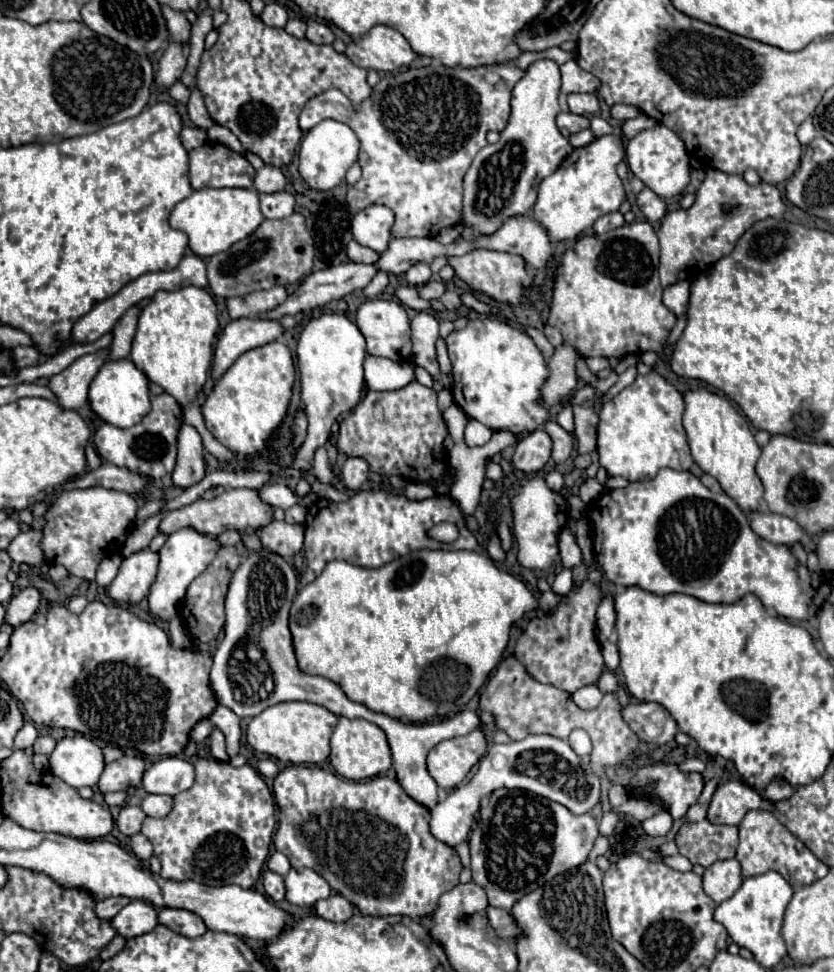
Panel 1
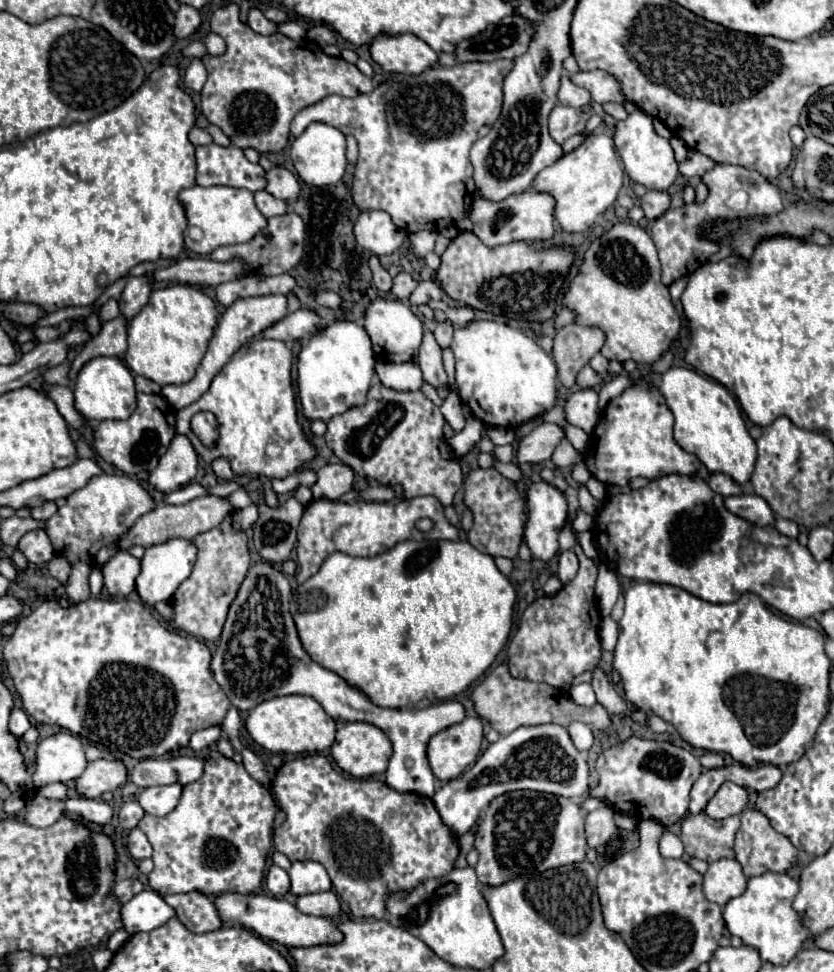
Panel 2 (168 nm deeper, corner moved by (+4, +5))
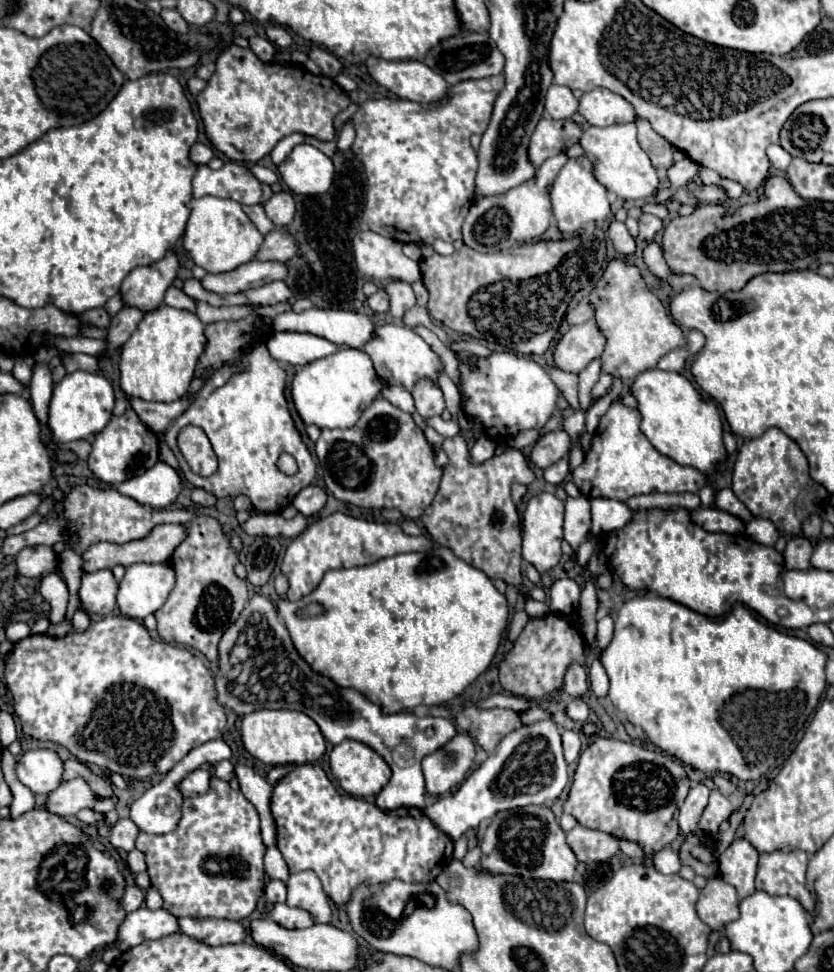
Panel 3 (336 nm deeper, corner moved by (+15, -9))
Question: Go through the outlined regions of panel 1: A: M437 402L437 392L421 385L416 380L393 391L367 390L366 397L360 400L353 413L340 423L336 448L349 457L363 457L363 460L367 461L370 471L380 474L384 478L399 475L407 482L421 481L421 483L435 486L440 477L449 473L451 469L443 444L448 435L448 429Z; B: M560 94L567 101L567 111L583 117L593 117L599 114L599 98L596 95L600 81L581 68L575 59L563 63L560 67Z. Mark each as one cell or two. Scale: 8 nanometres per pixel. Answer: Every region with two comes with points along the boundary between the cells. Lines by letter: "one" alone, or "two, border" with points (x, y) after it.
A: one
B: two, border (595, 93), (570, 93), (564, 97)

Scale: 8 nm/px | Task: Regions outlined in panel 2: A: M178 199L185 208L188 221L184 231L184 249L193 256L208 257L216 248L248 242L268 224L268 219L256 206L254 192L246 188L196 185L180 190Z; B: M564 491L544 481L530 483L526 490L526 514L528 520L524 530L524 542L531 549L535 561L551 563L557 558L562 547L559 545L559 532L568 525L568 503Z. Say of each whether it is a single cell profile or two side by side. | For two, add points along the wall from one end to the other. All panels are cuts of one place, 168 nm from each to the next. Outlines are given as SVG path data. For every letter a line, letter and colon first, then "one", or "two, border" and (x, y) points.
A: one
B: one

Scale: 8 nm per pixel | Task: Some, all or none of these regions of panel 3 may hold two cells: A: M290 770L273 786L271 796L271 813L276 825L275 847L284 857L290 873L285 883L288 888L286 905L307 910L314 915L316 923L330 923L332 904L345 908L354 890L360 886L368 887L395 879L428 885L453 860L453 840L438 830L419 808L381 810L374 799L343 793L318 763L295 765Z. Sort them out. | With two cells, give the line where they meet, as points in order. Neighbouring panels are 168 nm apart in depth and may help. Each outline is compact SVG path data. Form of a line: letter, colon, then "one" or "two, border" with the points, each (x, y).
A: two, border (290, 873), (306, 869), (313, 871), (321, 883), (325, 896), (332, 903)

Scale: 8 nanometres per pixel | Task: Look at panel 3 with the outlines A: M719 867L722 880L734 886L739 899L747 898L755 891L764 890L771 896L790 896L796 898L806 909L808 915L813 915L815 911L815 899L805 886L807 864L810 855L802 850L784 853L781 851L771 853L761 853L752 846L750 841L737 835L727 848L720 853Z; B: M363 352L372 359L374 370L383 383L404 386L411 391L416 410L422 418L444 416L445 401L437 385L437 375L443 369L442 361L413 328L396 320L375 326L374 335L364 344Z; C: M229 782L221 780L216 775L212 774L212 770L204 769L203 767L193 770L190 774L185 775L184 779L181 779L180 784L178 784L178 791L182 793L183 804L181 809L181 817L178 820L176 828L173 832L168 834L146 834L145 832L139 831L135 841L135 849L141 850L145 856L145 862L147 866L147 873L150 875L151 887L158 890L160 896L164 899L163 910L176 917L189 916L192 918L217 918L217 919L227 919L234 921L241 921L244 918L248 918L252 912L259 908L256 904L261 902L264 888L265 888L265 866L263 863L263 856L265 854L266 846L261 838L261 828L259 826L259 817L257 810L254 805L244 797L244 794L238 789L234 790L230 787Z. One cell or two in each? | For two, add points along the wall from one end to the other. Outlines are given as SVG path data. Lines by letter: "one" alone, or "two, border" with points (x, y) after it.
A: two, border (760, 852), (754, 879), (754, 887), (757, 890)
B: two, border (436, 381), (431, 377), (420, 377), (411, 390)
C: two, border (212, 774), (204, 793), (183, 799)

